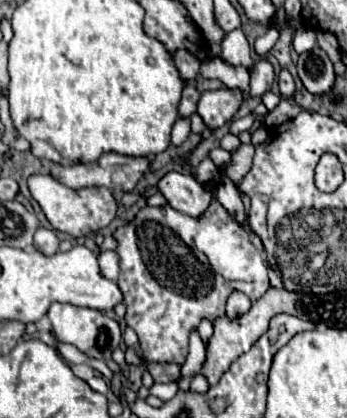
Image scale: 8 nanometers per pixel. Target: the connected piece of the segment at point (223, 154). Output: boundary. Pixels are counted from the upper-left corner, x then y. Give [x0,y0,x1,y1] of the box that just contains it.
[209,147,231,169]

